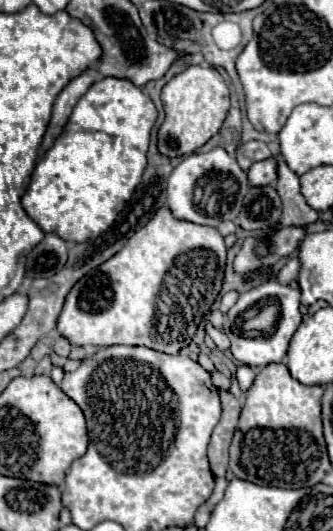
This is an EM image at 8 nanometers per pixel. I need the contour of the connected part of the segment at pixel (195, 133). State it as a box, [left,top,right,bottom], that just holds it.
[158,66,230,156]

